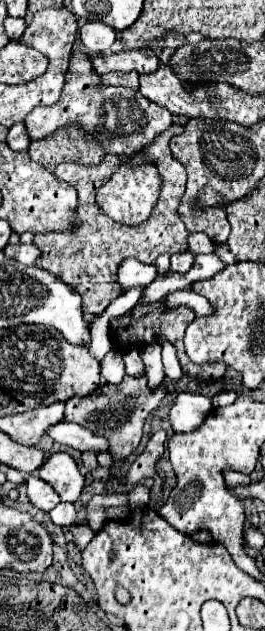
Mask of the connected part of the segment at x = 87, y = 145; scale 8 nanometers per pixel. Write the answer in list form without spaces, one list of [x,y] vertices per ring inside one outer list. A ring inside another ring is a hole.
[[[69,124],[67,128],[55,132],[55,136],[47,136],[47,140],[33,140],[29,146],[29,156],[53,172],[61,162],[97,166],[105,152],[103,146],[95,142],[95,136],[87,136],[83,128]]]

